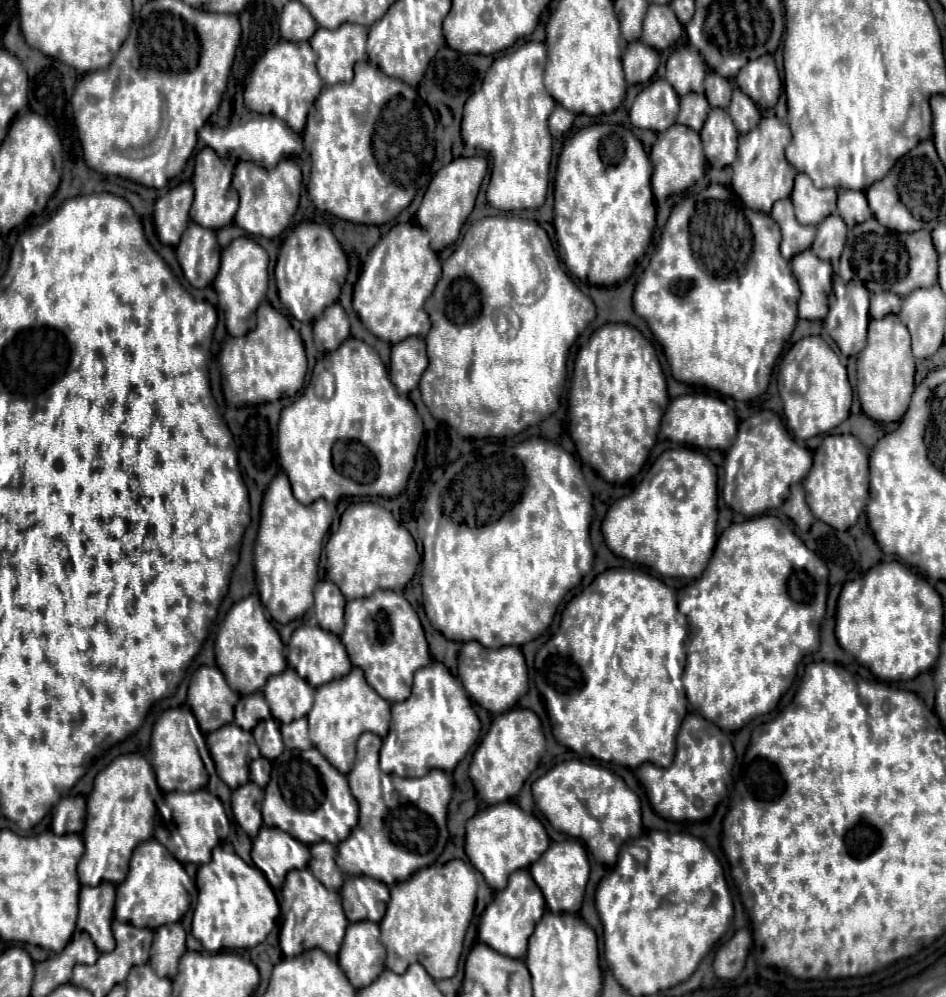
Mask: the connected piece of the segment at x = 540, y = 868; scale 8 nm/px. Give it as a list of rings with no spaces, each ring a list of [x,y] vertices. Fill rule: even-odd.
[[[560,841],[552,843],[548,851],[530,867],[530,875],[536,879],[536,885],[544,891],[546,905],[552,913],[578,913],[582,907],[584,889],[588,883],[588,853],[580,841]]]

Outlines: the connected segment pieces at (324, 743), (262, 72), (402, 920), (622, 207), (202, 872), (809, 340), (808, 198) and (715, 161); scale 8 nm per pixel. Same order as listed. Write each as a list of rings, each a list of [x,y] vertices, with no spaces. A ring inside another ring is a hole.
[[[354,667],[344,679],[336,679],[332,683],[326,683],[326,685],[320,685],[316,689],[316,695],[314,695],[314,707],[310,709],[308,713],[308,723],[310,723],[310,739],[312,739],[312,745],[340,771],[340,773],[348,773],[352,769],[352,763],[354,763],[354,757],[356,757],[356,741],[362,733],[370,731],[374,735],[380,735],[380,737],[386,737],[388,729],[390,729],[390,703],[384,701],[364,679],[364,673],[362,669]]]
[[[280,41],[272,51],[266,51],[254,65],[250,73],[250,81],[244,89],[244,103],[250,111],[260,115],[276,115],[286,121],[296,133],[300,133],[306,125],[308,109],[322,89],[322,79],[316,71],[316,53],[310,43],[292,43]]]
[[[462,859],[424,867],[404,883],[392,885],[386,915],[380,921],[382,943],[388,953],[386,967],[394,973],[404,973],[412,961],[418,961],[436,981],[454,977],[464,933],[474,915],[476,889],[474,869]]]
[[[602,123],[584,127],[564,143],[554,179],[553,225],[560,257],[574,277],[590,285],[610,287],[624,281],[632,273],[648,247],[656,225],[656,204],[650,187],[650,175],[652,165],[642,143],[622,125]],[[566,173],[568,177],[564,183],[560,183],[560,175]]]
[[[216,847],[212,861],[200,865],[195,877],[198,903],[193,912],[192,935],[208,949],[246,949],[260,945],[279,923],[280,907],[260,869],[244,863],[234,851]]]
[[[804,337],[793,344],[781,360],[777,384],[784,403],[786,425],[796,439],[810,439],[820,433],[826,433],[846,421],[850,413],[852,387],[848,383],[846,367],[840,363],[838,355],[822,337]],[[806,357],[810,357],[810,369],[807,371],[801,365]],[[809,377],[810,387],[798,386],[807,385]]]
[[[806,173],[796,175],[796,185],[790,195],[796,219],[800,223],[818,225],[828,215],[836,213],[836,189],[818,189]]]
[[[712,109],[700,131],[704,153],[712,169],[722,169],[736,159],[738,133],[726,109]]]

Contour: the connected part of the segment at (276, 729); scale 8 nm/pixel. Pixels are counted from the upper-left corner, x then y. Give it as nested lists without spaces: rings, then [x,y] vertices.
[[[274,718],[268,721],[260,721],[260,725],[252,731],[256,745],[260,747],[260,754],[266,759],[276,759],[284,751],[284,743],[280,733],[280,723]]]

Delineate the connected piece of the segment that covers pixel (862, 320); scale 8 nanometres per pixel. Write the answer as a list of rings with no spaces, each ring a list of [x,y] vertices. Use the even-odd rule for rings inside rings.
[[[834,277],[832,307],[828,313],[826,329],[836,341],[840,351],[850,357],[864,349],[866,329],[868,329],[868,291],[860,283],[844,283]]]

